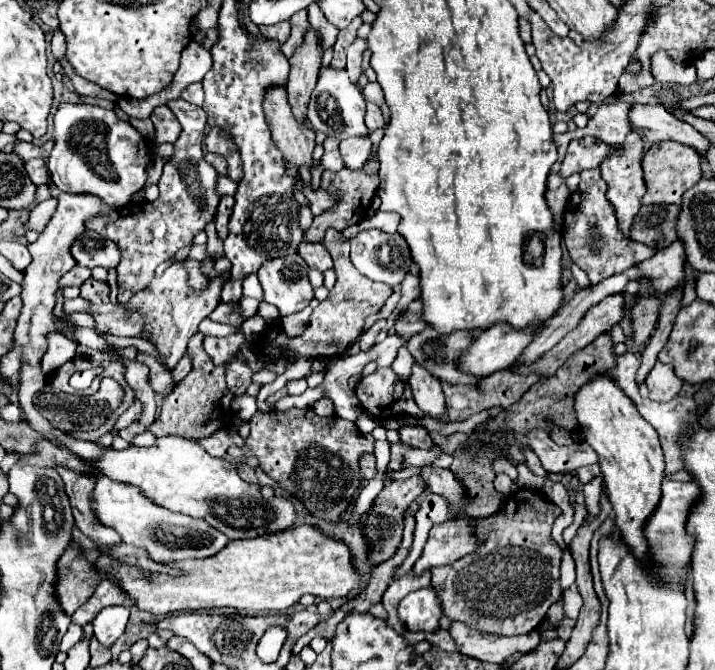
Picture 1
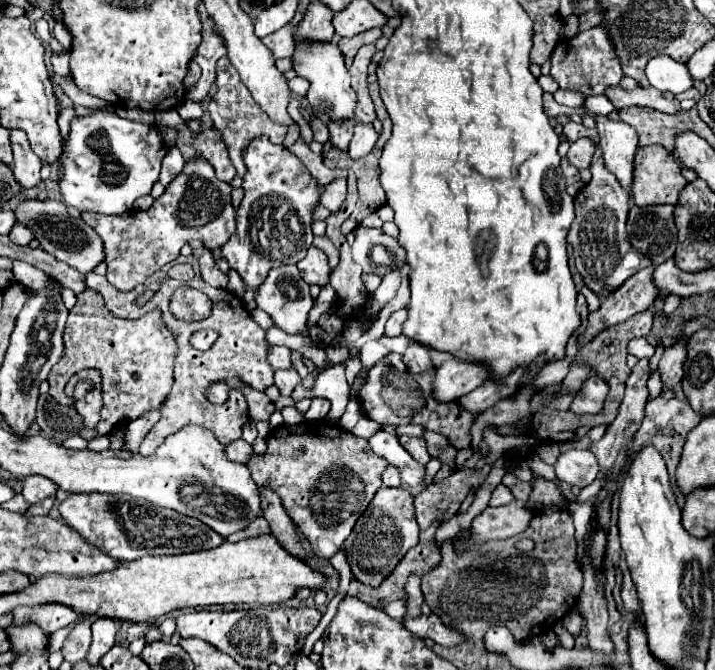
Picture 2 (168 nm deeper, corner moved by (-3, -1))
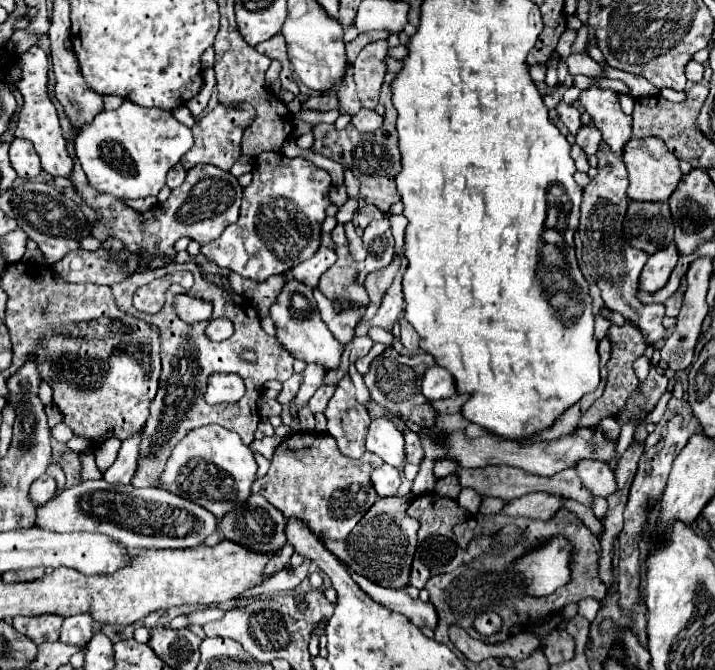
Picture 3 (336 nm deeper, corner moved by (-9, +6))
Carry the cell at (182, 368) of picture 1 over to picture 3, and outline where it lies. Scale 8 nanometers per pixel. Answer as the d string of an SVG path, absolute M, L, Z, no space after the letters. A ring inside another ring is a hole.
M139 434L131 436L121 444L119 456L113 462L113 466L103 474L105 482L111 484L131 484L131 478L137 470L137 458L139 458Z

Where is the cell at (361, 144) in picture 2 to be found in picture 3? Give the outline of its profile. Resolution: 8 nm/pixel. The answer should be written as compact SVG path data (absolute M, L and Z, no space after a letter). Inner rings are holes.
M361 108L359 114L355 114L355 116L351 118L351 122L355 124L355 128L357 128L359 132L373 132L373 130L381 128L383 116L379 116L375 110Z

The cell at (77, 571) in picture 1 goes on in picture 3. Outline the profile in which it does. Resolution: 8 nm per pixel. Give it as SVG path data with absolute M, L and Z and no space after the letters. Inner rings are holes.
M43 614L43 616L17 616L13 620L13 628L27 638L31 638L35 644L43 642L55 642L59 640L59 628L61 628L63 618L57 614Z

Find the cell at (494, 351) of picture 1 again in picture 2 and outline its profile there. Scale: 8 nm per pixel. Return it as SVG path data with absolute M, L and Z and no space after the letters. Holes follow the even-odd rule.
M449 359L437 369L433 393L439 401L453 401L483 385L487 377L489 371L485 371L483 365L477 365L475 361Z

